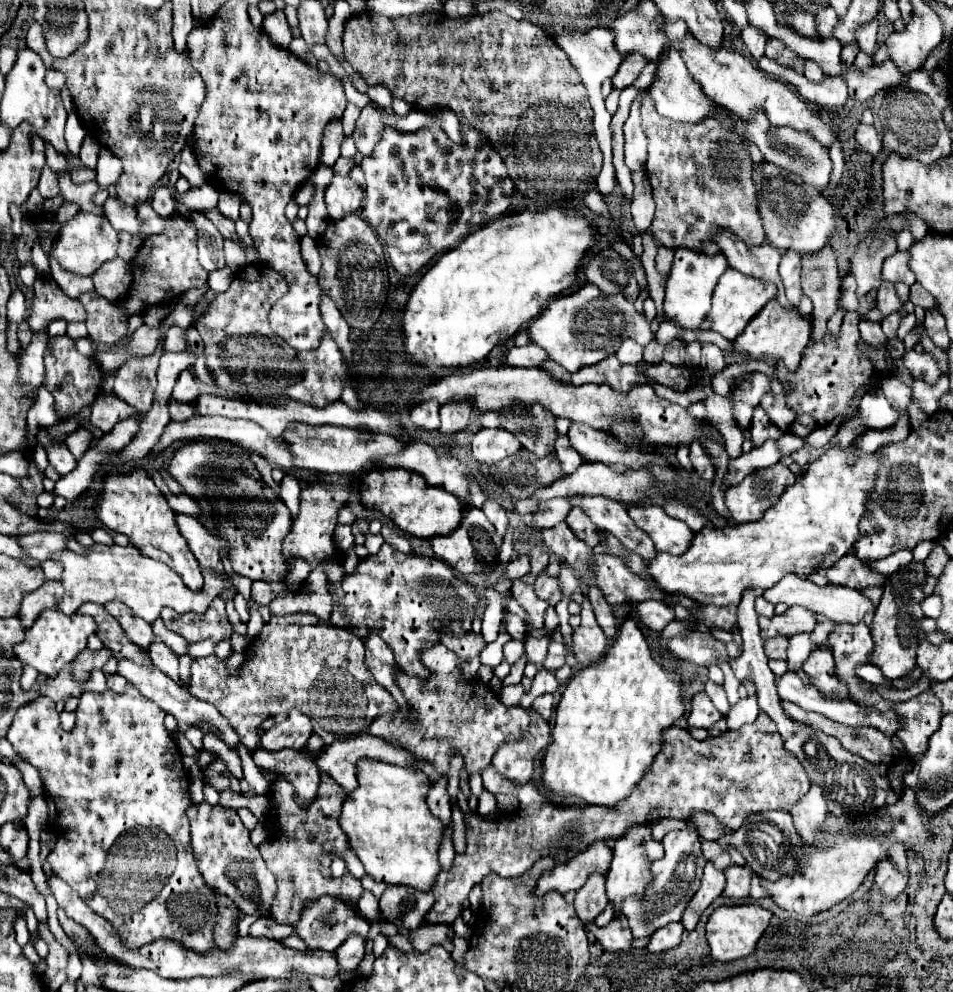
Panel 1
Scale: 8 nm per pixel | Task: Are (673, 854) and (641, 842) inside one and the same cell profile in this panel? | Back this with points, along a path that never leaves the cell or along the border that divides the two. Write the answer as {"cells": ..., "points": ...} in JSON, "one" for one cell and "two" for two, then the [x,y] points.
{"cells":"two","points":[[621,913],[621,905],[626,898],[632,896],[643,897],[643,891],[645,891],[651,875],[651,863],[663,856],[663,844],[661,841]]}

